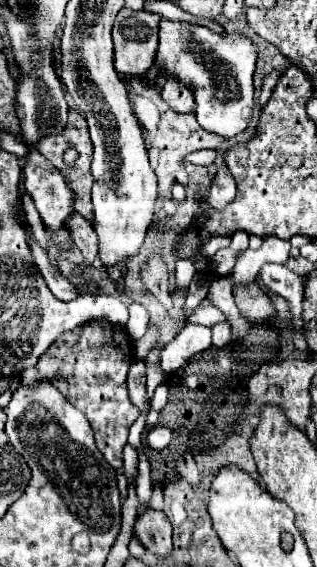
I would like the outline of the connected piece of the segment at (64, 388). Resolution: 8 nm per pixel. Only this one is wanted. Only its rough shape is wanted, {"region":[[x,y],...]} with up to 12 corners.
{"region":[[107,320],[63,332],[21,384],[51,380],[113,468],[139,408],[133,342]]}

